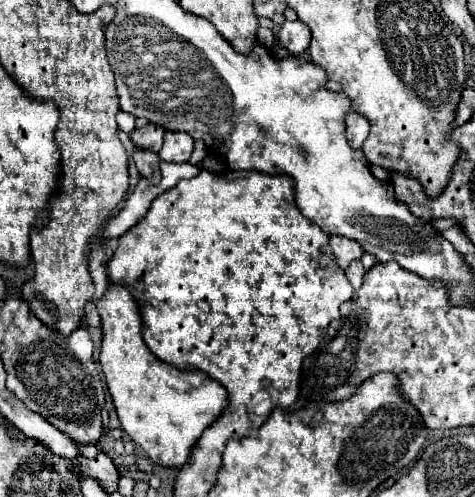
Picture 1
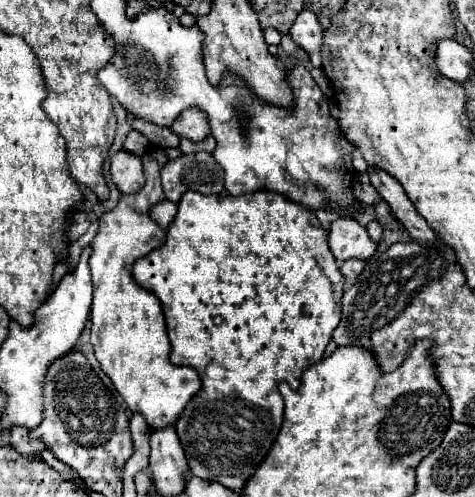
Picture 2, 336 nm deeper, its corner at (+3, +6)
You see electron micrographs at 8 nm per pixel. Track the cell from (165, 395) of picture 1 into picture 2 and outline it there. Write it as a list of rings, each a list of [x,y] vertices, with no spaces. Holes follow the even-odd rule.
[[[147,148],[141,156],[145,172],[145,188],[135,196],[121,196],[115,210],[99,218],[99,230],[91,242],[89,268],[93,276],[93,306],[91,306],[91,344],[101,370],[111,378],[117,392],[129,404],[131,412],[141,412],[147,424],[157,430],[171,426],[179,412],[187,406],[189,398],[201,388],[199,374],[193,368],[181,368],[169,362],[169,338],[165,316],[159,298],[141,288],[131,268],[137,258],[147,256],[151,250],[165,242],[165,228],[151,216],[151,206],[165,200],[159,172],[167,156],[163,148]]]

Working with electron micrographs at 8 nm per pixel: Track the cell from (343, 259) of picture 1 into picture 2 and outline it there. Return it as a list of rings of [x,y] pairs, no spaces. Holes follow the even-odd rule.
[[[339,216],[329,230],[329,248],[339,262],[349,258],[367,260],[375,254],[377,242],[369,238],[367,230],[355,218]]]

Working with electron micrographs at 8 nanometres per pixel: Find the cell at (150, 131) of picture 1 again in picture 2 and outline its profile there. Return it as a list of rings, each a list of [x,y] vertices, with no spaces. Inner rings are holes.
[[[119,150],[111,158],[111,180],[121,194],[137,194],[145,186],[141,158],[131,152]]]

